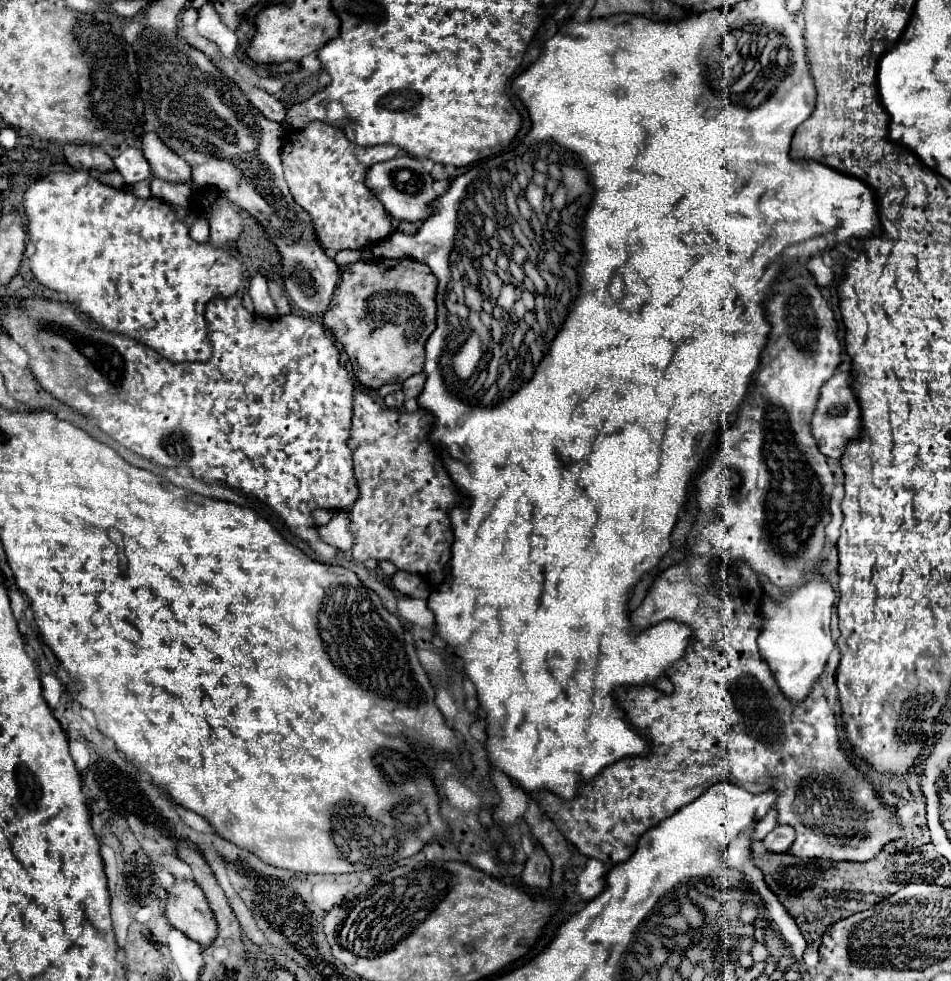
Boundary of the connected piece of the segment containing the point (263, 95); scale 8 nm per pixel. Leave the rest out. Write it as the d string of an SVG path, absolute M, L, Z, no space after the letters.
M252 87L246 97L248 97L250 103L252 103L256 109L260 109L268 119L278 121L278 123L284 121L284 117L286 117L286 107L284 107L274 95L268 95L264 89Z

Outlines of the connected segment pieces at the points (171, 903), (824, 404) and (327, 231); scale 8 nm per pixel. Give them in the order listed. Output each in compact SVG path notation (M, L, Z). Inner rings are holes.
M176 879L166 893L166 917L186 937L208 945L216 937L216 921L202 889L194 881Z
M836 371L824 385L820 391L820 399L816 403L812 421L810 421L810 433L814 435L818 449L830 457L830 459L840 459L842 457L842 449L850 443L852 437L860 435L860 405L856 401L856 395L850 387L850 373L840 373Z
M312 121L304 129L286 133L282 149L286 183L294 195L294 201L310 213L318 237L326 249L362 249L384 241L392 233L392 219L376 195L372 195L366 187L366 173L374 163L388 161L398 153L400 147L384 145L362 149L348 141L340 127L320 121Z

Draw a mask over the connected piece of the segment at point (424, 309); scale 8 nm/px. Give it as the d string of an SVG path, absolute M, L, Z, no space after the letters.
M376 259L374 263L358 261L352 263L350 273L342 273L342 283L336 293L338 305L330 305L322 315L322 321L350 355L356 379L364 387L380 389L386 383L404 381L424 369L424 343L436 329L436 287L438 279L432 275L430 267L416 259Z

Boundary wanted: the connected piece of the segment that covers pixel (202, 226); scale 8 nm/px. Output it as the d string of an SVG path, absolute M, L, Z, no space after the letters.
M198 219L198 225L192 225L190 229L190 237L196 241L208 241L210 237L210 229L208 229L208 219Z

